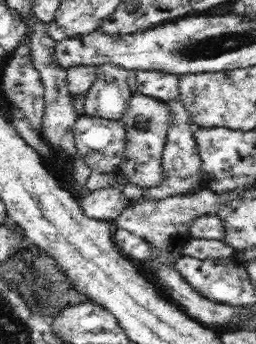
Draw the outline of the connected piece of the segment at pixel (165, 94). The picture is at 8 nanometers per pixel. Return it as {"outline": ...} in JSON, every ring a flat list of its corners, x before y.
{"outline":[[138,71,137,92,162,101,179,98,177,77,158,71]]}

